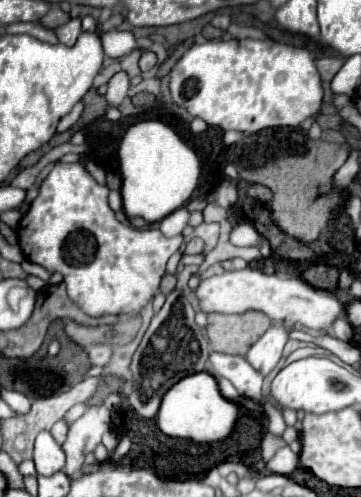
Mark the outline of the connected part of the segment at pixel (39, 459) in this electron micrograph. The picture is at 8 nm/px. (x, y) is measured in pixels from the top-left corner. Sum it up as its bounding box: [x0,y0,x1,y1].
[33,432,65,476]

